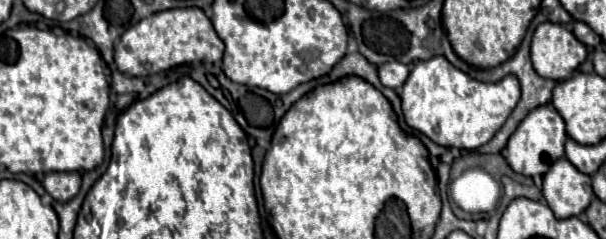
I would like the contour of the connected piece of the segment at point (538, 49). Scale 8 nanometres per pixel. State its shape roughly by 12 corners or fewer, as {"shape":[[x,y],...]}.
{"shape":[[555,22],[537,26],[531,60],[537,74],[565,80],[585,46]]}

